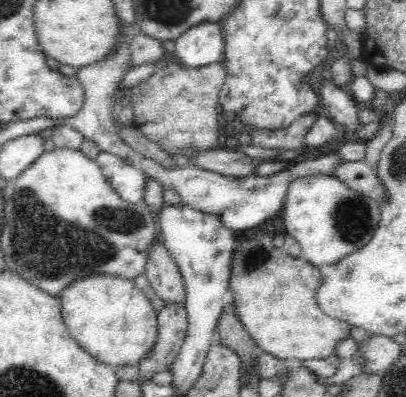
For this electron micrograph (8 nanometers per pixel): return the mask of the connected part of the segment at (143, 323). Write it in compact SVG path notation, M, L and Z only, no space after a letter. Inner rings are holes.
M93 274L75 280L69 287L59 292L61 303L61 318L67 327L69 334L91 355L95 360L114 368L135 364L145 358L157 338L158 315L153 312L149 299L137 288L133 279L125 279L123 276L112 274Z

